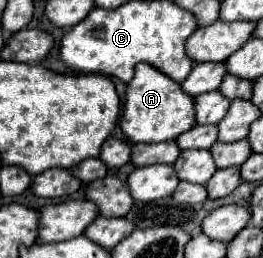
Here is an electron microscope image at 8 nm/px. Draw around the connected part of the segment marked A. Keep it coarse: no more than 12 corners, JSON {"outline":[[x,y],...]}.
{"outline":[[135,66],[119,118],[133,144],[193,128],[193,98]]}

